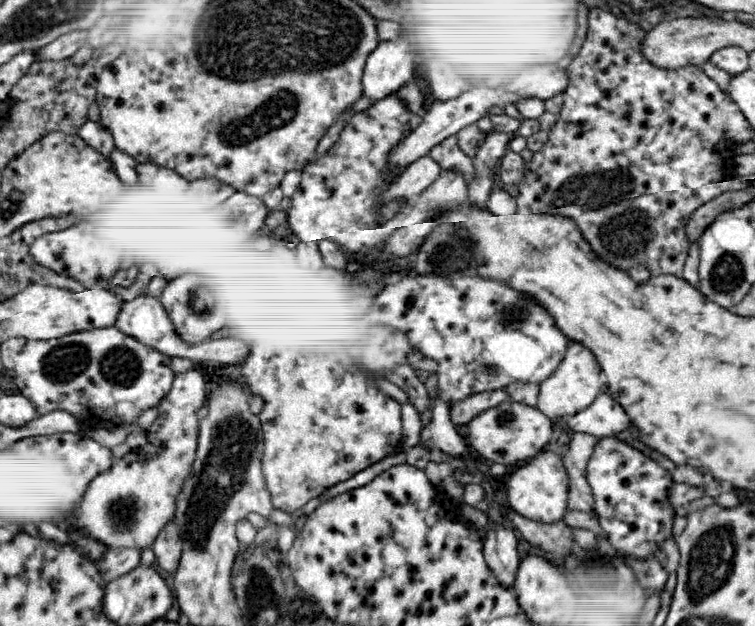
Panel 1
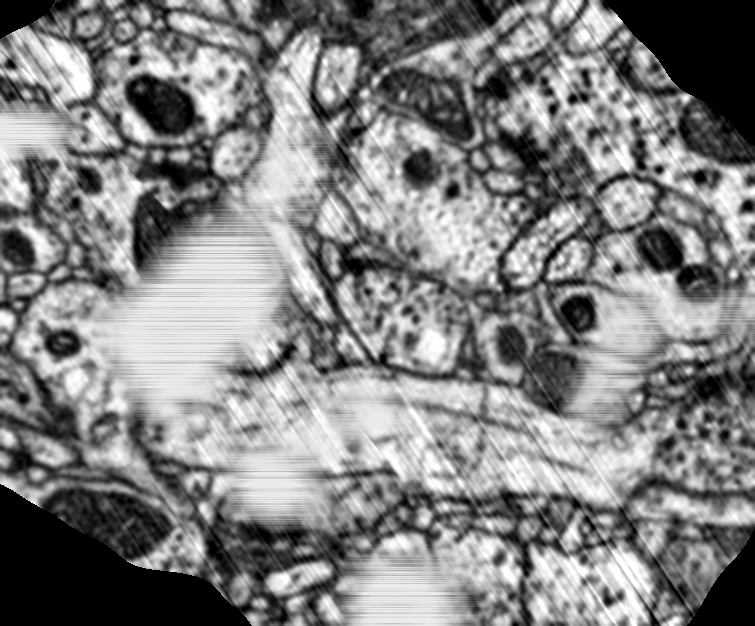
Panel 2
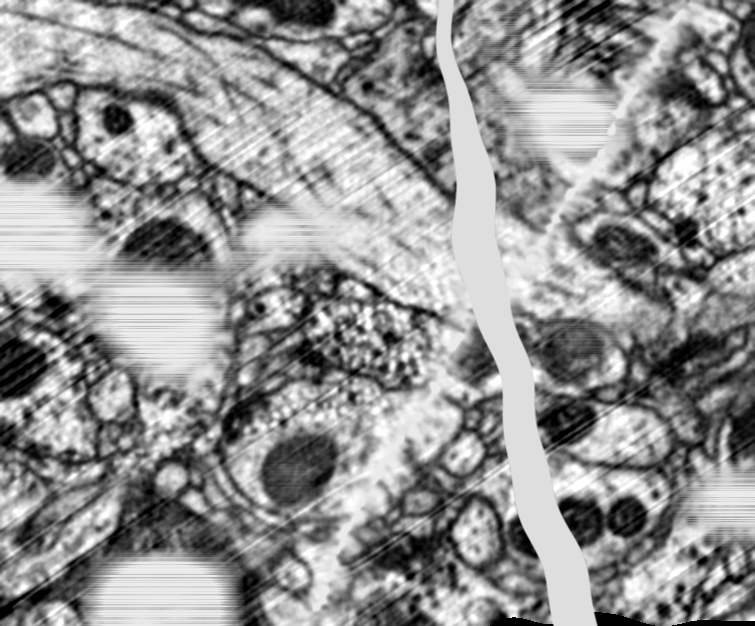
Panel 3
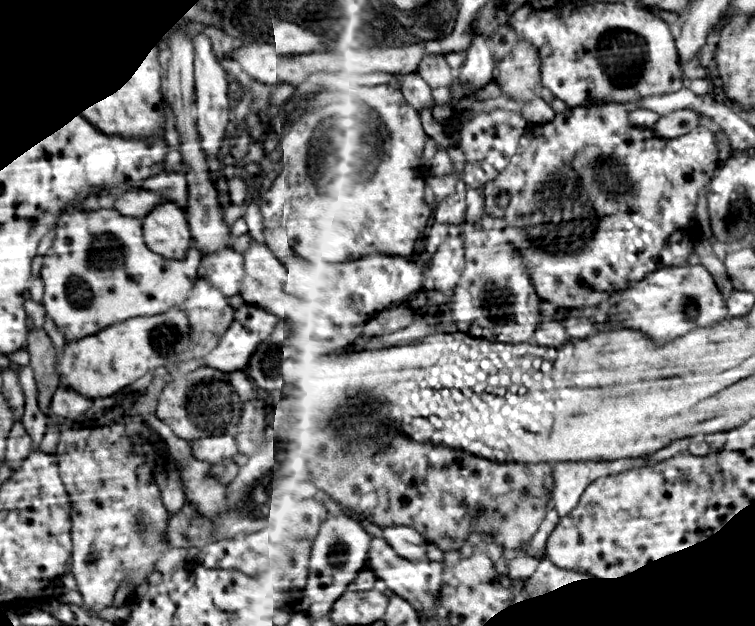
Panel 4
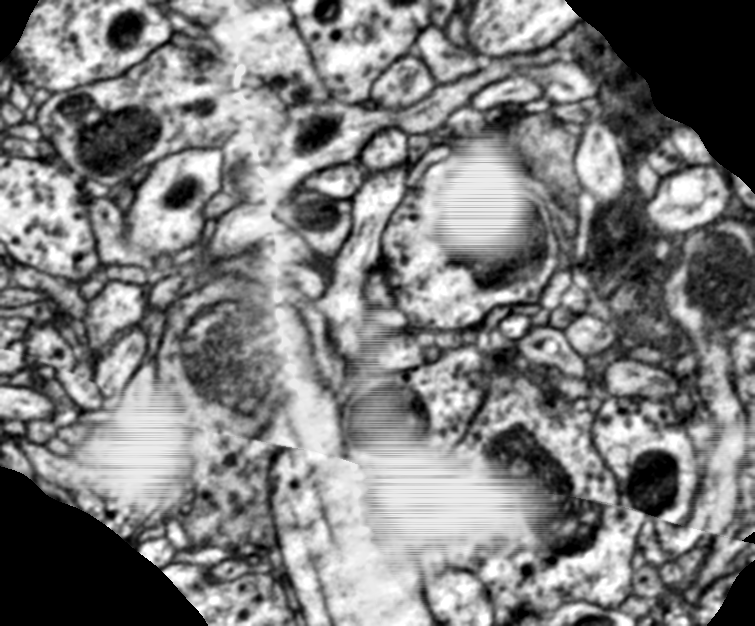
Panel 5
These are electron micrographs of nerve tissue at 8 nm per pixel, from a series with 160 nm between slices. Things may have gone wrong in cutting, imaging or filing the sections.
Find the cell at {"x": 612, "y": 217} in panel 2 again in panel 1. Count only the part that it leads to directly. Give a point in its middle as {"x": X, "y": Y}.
{"x": 545, "y": 596}

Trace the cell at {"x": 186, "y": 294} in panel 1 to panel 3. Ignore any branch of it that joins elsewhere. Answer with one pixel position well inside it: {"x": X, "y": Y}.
{"x": 112, "y": 397}

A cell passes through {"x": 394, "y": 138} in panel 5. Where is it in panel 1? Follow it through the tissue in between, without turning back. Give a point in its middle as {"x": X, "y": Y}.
{"x": 537, "y": 490}

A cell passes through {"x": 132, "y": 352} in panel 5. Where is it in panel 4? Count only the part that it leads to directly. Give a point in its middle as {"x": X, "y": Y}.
{"x": 418, "y": 581}

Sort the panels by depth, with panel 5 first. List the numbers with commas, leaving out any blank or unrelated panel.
5, 4, 3, 2, 1

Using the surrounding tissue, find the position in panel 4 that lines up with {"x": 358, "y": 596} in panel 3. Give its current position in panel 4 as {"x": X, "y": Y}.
{"x": 207, "y": 98}

